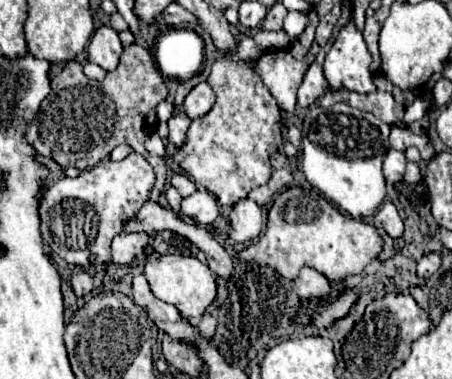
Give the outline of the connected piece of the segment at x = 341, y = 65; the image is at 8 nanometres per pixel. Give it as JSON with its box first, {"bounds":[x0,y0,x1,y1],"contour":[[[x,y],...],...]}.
{"bounds":[324,22,376,94],"contour":[[[350,22],[340,30],[334,46],[324,60],[324,76],[332,90],[352,90],[358,94],[376,92],[370,74],[372,56],[362,40],[362,34]]]}

